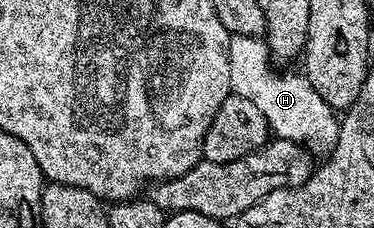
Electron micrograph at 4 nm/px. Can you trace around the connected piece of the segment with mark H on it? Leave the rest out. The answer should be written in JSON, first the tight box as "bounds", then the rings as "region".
{"bounds":[228,34,340,148],"region":[[[231,34],[229,38],[229,44],[228,44],[228,61],[230,63],[230,93],[234,96],[239,96],[248,99],[250,102],[254,102],[255,106],[258,106],[259,110],[263,111],[263,116],[267,118],[268,126],[270,128],[270,131],[278,138],[283,140],[289,140],[293,143],[298,143],[302,146],[310,146],[309,144],[313,146],[317,146],[319,148],[323,148],[326,146],[326,148],[332,147],[333,144],[337,141],[338,136],[338,130],[340,128],[340,121],[338,120],[338,117],[336,116],[336,113],[334,112],[334,109],[332,109],[329,104],[327,104],[325,101],[323,101],[323,98],[319,98],[319,92],[315,90],[314,87],[311,86],[311,82],[306,79],[304,76],[304,73],[297,72],[297,74],[277,74],[271,66],[273,66],[271,57],[269,54],[269,46],[268,43],[262,38],[257,36],[251,36],[251,35],[235,35]]]}

